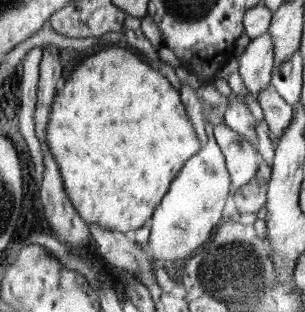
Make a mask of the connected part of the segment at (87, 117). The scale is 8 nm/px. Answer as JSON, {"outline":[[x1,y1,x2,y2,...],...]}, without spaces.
{"outline":[[131,48,100,51,79,61,68,74,64,88,52,104,46,141,60,168,69,200,85,224,126,233,152,220,176,176,201,148,179,95,167,78,133,54]]}

